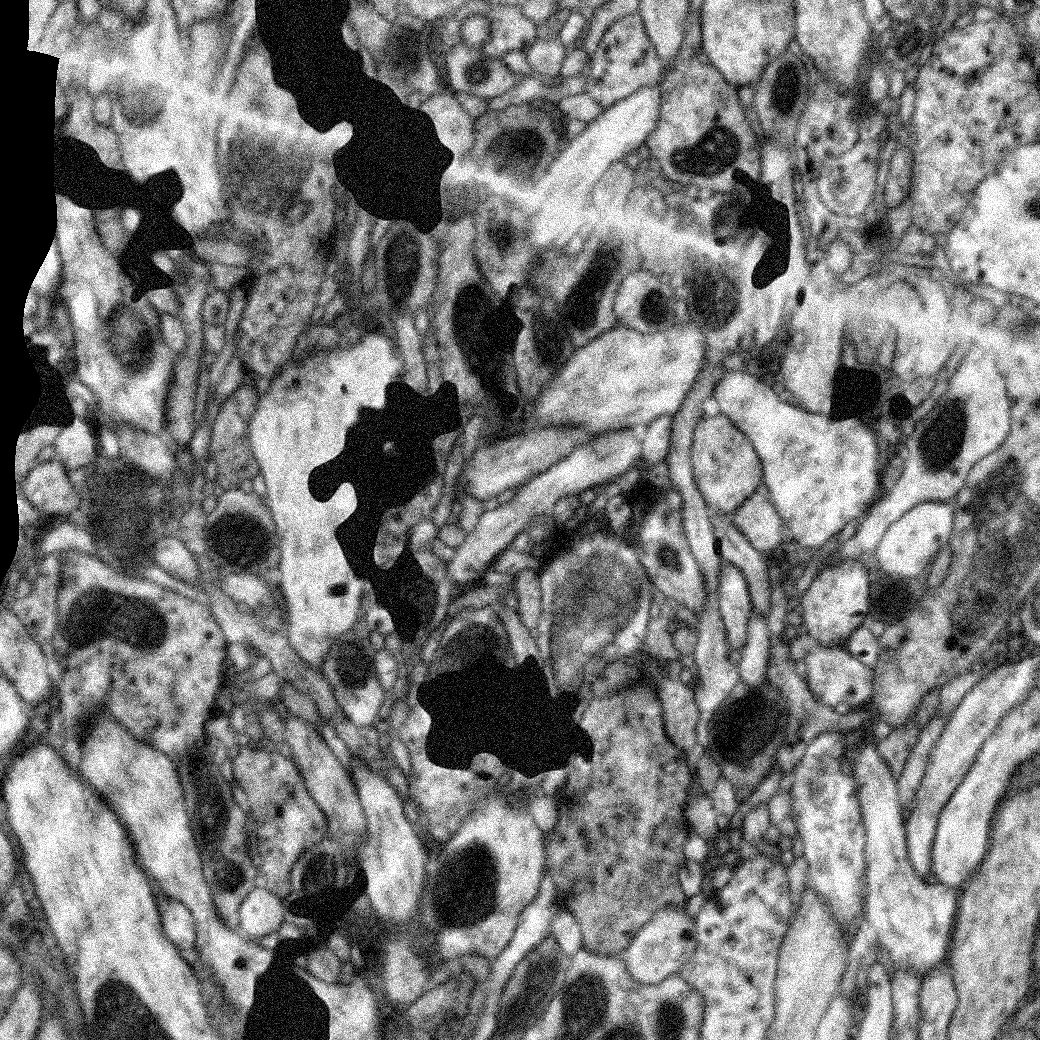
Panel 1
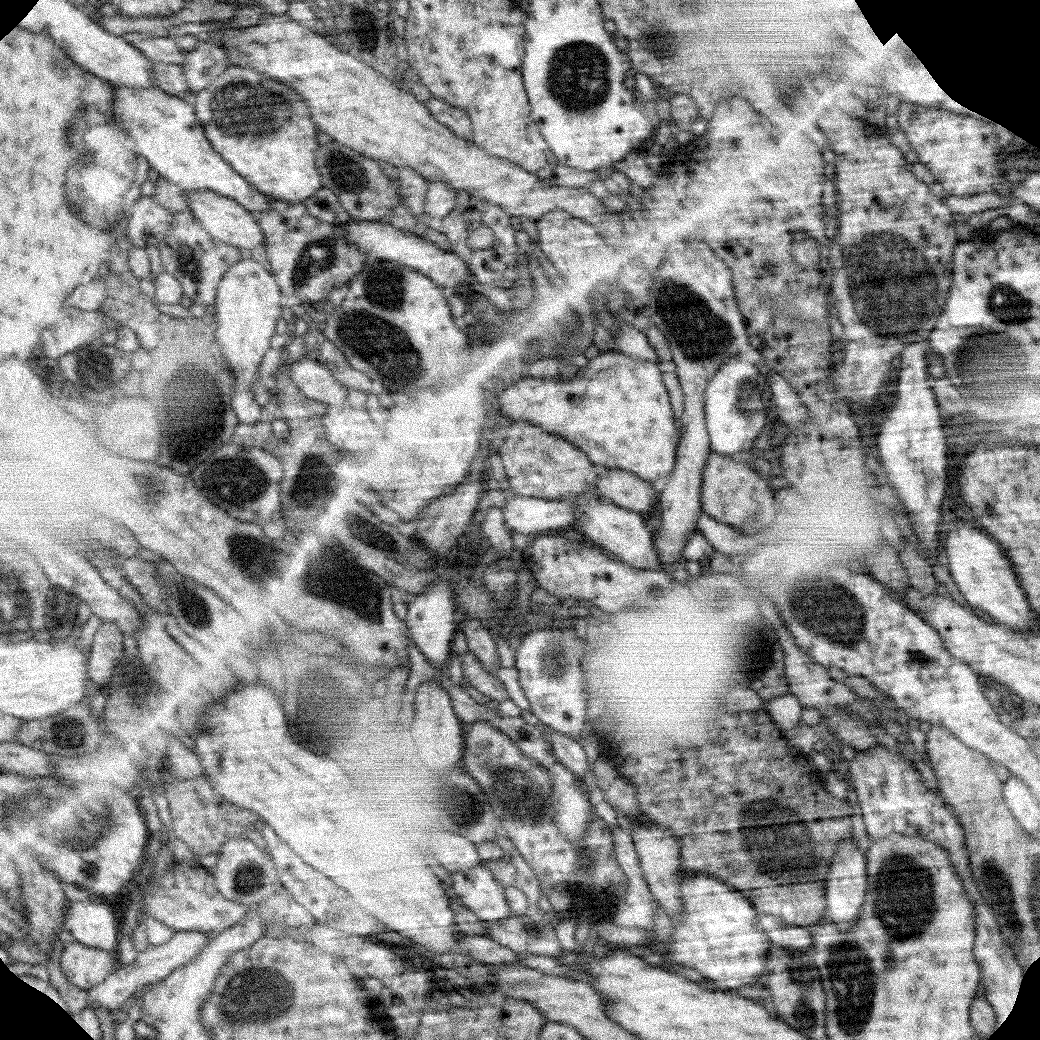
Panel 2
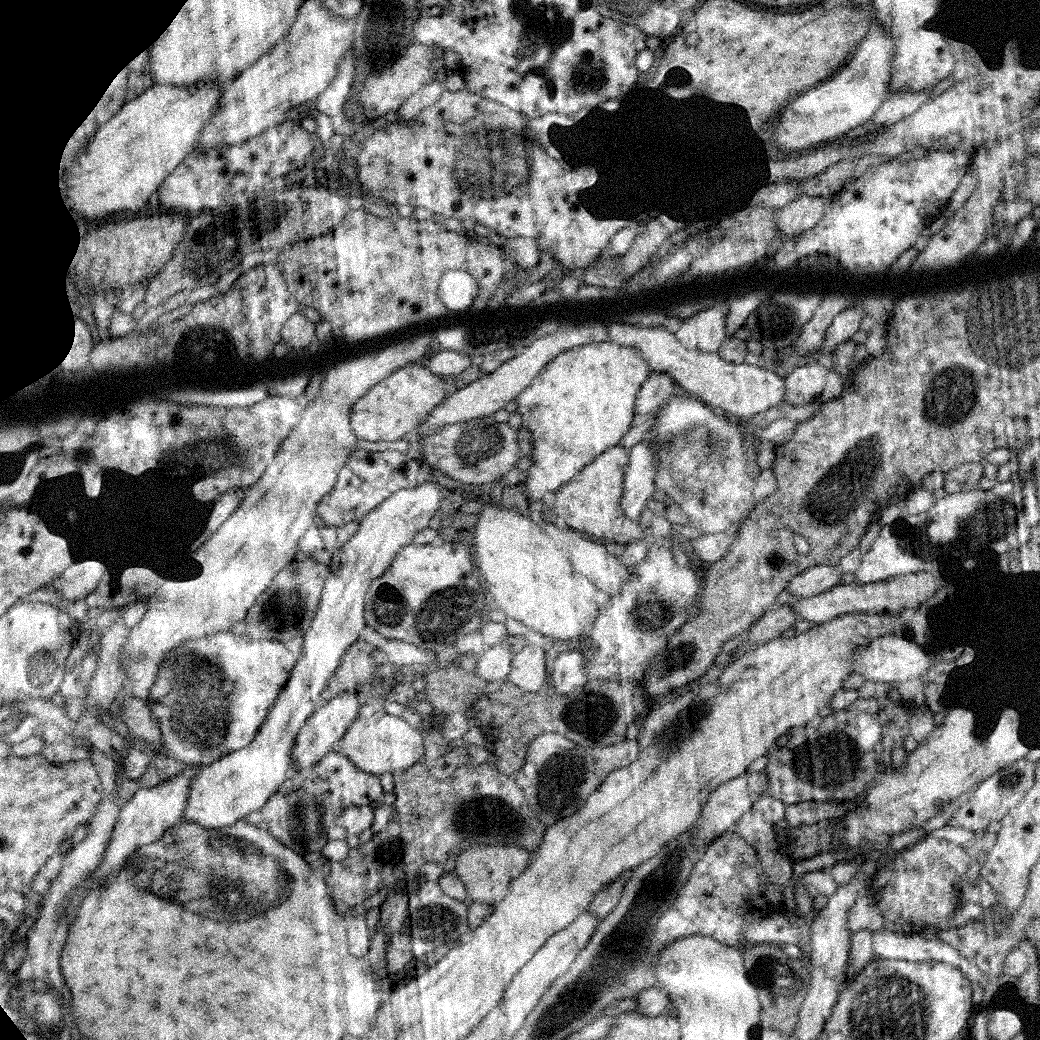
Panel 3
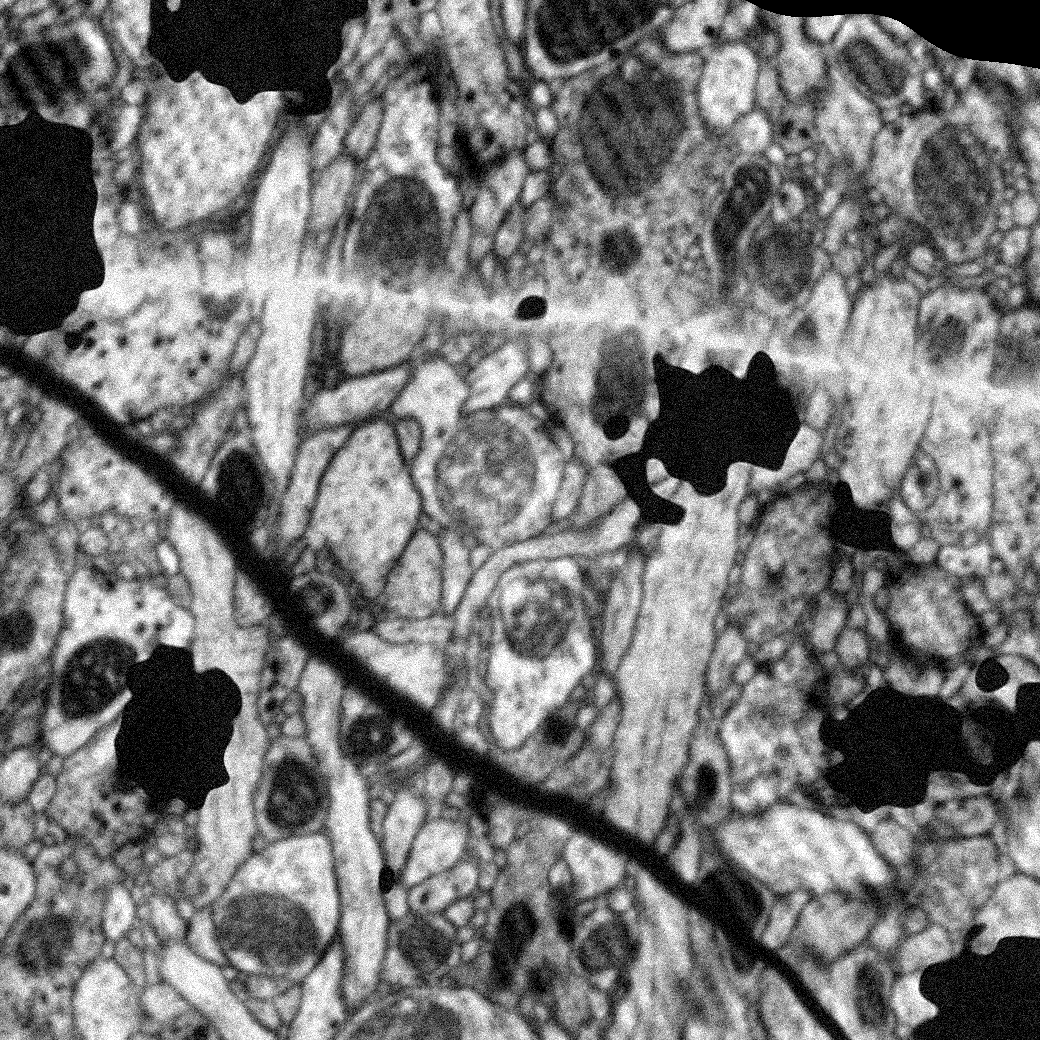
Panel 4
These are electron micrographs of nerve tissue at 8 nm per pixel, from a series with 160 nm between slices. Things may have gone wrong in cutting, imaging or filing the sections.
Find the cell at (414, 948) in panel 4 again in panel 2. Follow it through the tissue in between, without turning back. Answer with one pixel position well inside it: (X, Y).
(149, 225)

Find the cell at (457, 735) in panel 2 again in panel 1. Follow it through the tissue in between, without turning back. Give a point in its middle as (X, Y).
(614, 453)

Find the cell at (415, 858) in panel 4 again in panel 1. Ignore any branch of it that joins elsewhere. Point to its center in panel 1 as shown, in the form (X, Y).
(624, 129)

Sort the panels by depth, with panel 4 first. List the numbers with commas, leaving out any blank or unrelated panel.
4, 3, 2, 1

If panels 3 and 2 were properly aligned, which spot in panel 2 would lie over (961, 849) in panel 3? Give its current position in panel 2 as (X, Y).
(264, 867)

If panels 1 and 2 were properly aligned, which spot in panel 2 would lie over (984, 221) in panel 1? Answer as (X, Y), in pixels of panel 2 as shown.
(564, 111)

